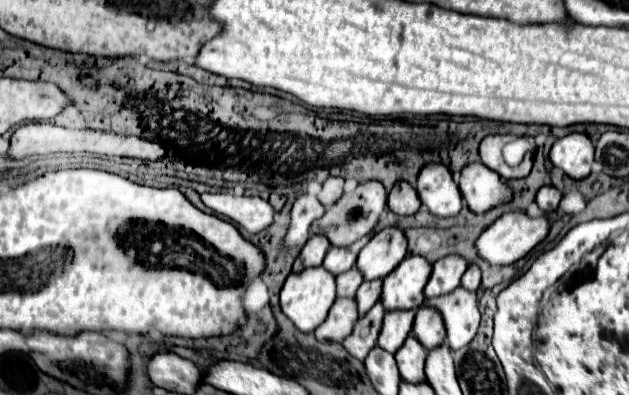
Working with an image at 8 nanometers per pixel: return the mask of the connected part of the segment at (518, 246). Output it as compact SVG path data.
M508 212L508 214L502 214L492 226L488 226L480 234L476 248L478 248L478 254L490 264L502 264L502 266L514 264L516 260L524 258L534 246L538 246L548 236L548 230L550 230L550 222L546 216L532 218L524 212Z

